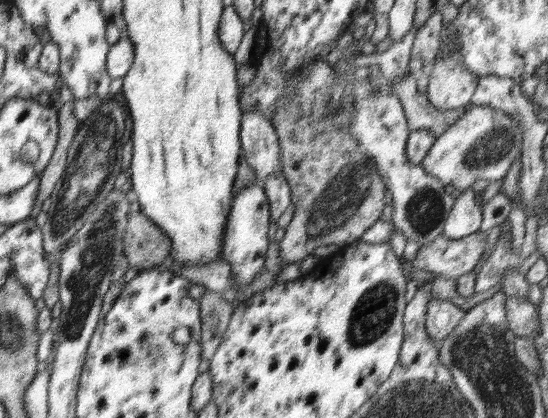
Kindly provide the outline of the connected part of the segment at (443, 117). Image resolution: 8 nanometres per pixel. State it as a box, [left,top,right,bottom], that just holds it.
[392,73,467,136]

